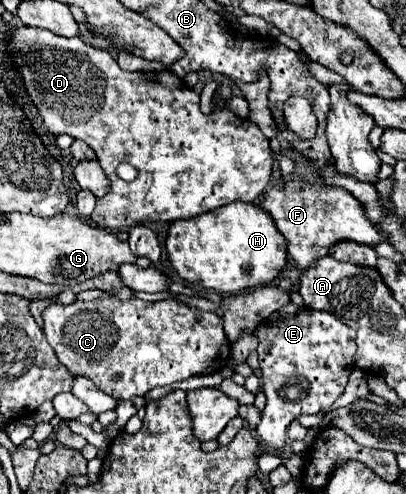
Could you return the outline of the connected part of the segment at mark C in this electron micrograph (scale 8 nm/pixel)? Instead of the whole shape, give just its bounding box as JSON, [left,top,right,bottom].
[42,299,230,399]

